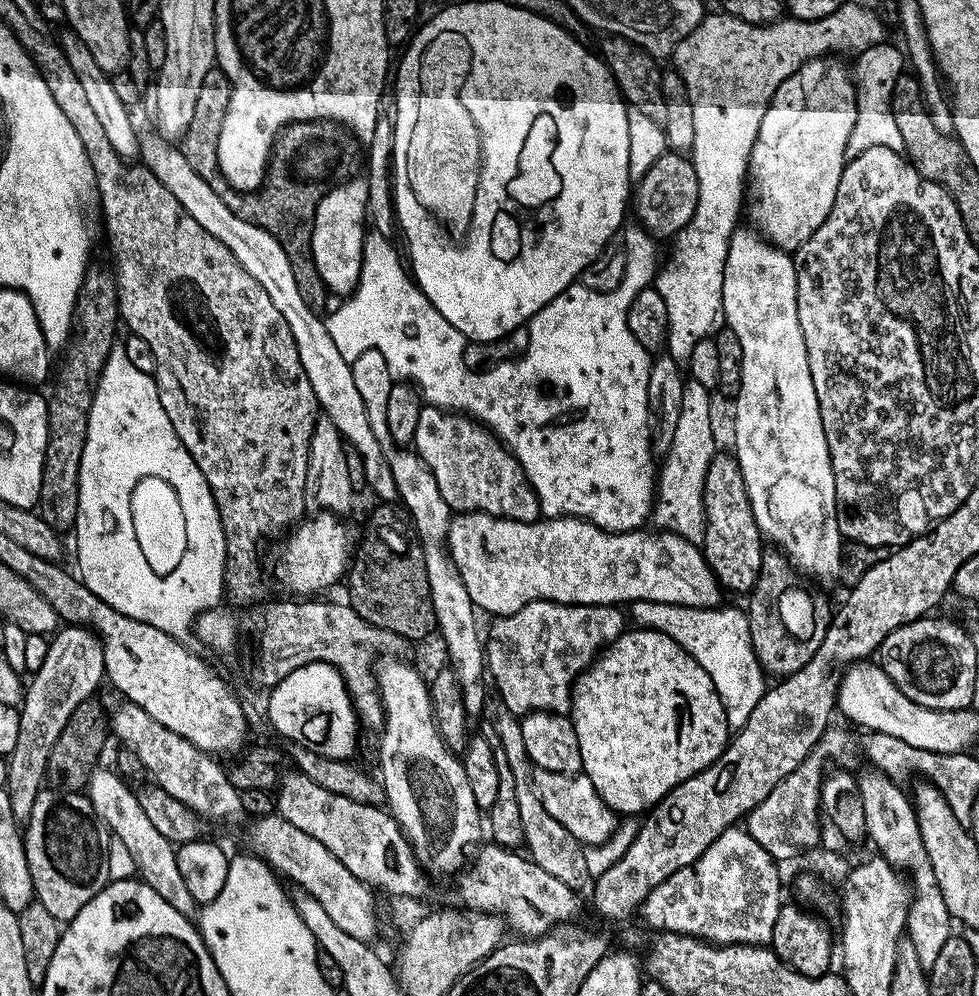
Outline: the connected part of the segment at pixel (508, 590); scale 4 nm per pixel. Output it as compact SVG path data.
M461 512L452 517L446 543L473 607L493 617L509 616L530 602L540 600L613 606L628 606L633 601L645 600L698 608L715 608L722 600L721 584L704 560L703 551L668 531L607 532L575 516L541 518L535 524L527 524L485 512Z

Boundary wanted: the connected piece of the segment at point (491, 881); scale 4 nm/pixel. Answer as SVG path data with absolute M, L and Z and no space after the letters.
M491 842L477 847L470 863L455 877L456 896L464 903L463 907L501 917L511 931L513 928L524 938L545 936L553 928L575 921L580 912L581 893L520 854Z

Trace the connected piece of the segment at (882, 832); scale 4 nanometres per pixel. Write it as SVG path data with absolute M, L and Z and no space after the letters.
M867 770L859 773L860 793L862 794L862 810L866 810L866 836L876 843L879 855L897 870L908 868L912 901L908 907L908 927L906 939L914 946L914 954L918 962L931 970L938 959L938 953L946 943L946 938L953 935L954 921L946 910L946 902L942 899L942 890L938 890L938 882L934 882L934 866L930 866L930 858L926 854L926 846L922 844L922 834L918 830L916 809L907 791L903 792L897 781L890 779L885 772Z

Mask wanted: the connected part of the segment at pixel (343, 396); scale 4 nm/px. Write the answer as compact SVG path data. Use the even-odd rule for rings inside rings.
M159 134L148 137L145 135L140 142L139 159L145 168L152 171L154 178L158 178L158 182L162 182L162 186L166 186L166 190L170 190L170 194L174 194L178 202L182 202L186 214L190 214L190 218L194 218L194 222L198 222L198 226L202 226L206 234L214 234L214 238L218 238L218 242L222 242L222 246L226 246L226 250L230 250L230 254L234 254L234 258L242 262L242 270L246 270L246 274L250 274L250 278L254 278L254 282L258 282L258 286L262 286L262 290L270 294L270 302L274 302L282 318L286 318L286 326L290 326L290 334L294 334L294 346L298 346L302 370L306 370L306 378L310 378L310 386L314 386L319 411L334 422L334 426L338 426L347 447L358 450L370 492L381 496L381 501L395 501L397 494L394 474L390 474L382 446L378 438L374 438L374 430L370 430L366 402L362 402L362 394L358 394L351 363L342 358L338 346L334 346L334 338L330 338L327 323L321 317L320 320L316 317L319 315L313 308L306 306L302 293L298 290L298 282L294 282L294 270L290 270L290 258L286 258L286 250L282 250L282 246L278 246L278 242L270 234L266 234L266 230L250 222L242 222L242 218L238 218L238 214L234 214L234 210L230 210L230 206L226 206L226 202L222 202L222 198L218 198L218 194L214 194L214 190L210 190L210 186L206 186L202 178L198 178L198 173L192 169L190 162L186 162L173 141L166 140Z

